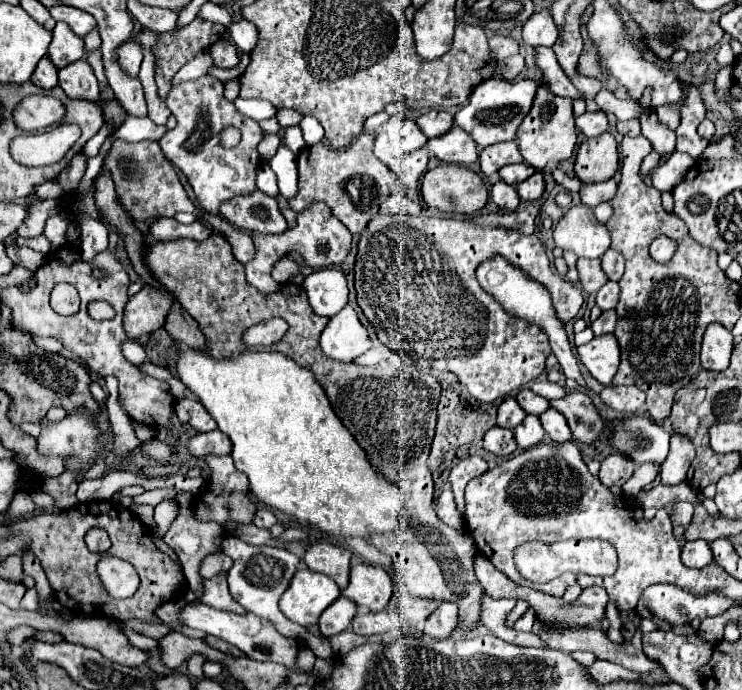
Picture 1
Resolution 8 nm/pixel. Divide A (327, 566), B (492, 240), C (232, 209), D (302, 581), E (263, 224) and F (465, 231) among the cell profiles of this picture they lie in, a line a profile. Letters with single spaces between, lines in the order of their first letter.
A
B F
C E
D

